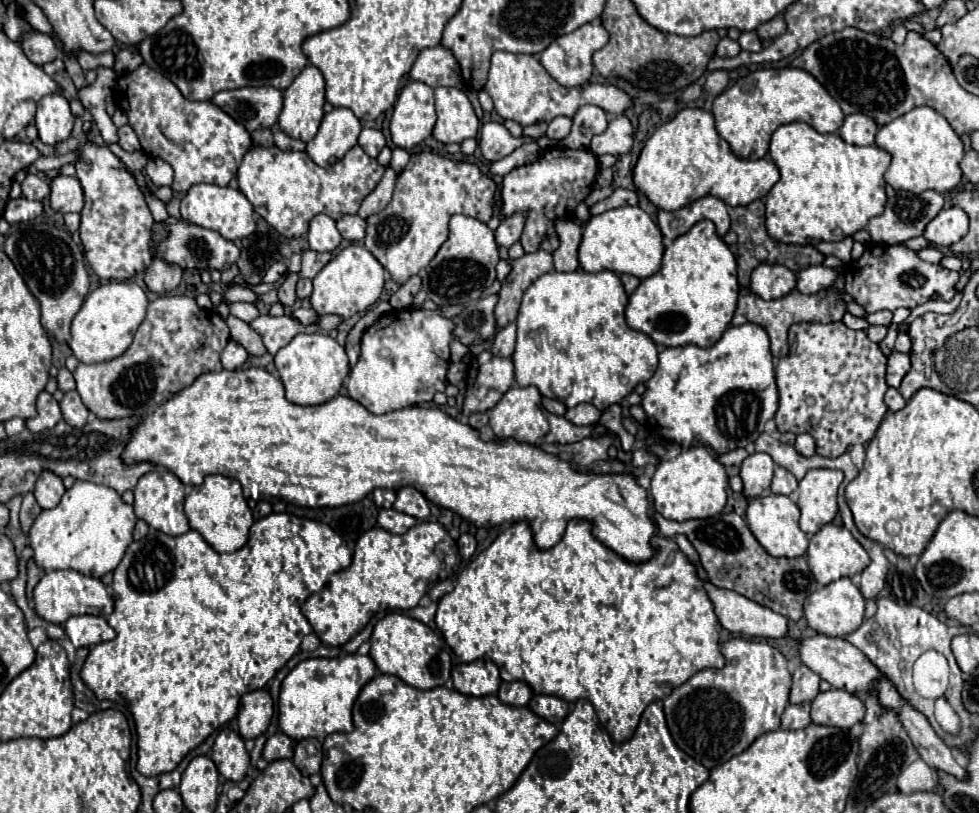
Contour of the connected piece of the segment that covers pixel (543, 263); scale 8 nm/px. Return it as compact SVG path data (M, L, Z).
M547 251L525 253L521 259L513 261L513 269L501 285L499 303L495 307L497 327L505 327L517 319L523 293L533 281L549 271L553 271L553 257Z

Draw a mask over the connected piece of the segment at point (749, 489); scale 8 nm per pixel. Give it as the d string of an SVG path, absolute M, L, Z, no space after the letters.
M753 453L741 465L743 493L747 497L759 497L769 491L775 463L767 453Z

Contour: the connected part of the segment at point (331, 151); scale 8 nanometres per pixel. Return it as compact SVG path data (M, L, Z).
M333 109L323 117L317 135L307 143L305 153L319 167L329 167L357 143L359 133L361 123L351 109Z

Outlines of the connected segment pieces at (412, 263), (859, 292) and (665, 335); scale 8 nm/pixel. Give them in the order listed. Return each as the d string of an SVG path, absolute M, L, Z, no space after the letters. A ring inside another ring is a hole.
M427 151L413 153L411 161L397 177L391 203L381 213L367 217L365 247L389 271L395 283L405 283L411 275L417 275L435 257L439 247L447 241L451 215L461 213L487 223L495 211L495 193L497 193L497 183L491 177L487 177L475 163L453 161L449 157L441 157Z
M869 245L865 249L865 253L857 259L851 261L845 271L845 291L861 305L865 307L867 313L875 313L881 309L889 309L895 311L899 307L917 307L925 301L929 301L929 297L933 293L939 293L941 299L949 301L957 295L957 281L959 281L959 273L957 271L949 271L941 265L933 265L933 263L925 263L923 259L919 259L917 251L905 247L905 245Z
M699 221L665 249L661 269L643 279L629 297L625 317L631 329L643 331L657 345L681 347L693 343L697 347L711 347L729 327L737 299L735 255L717 235L713 221Z

